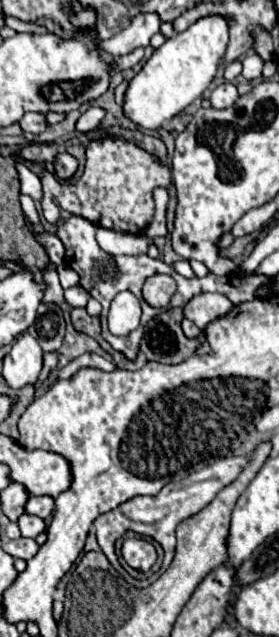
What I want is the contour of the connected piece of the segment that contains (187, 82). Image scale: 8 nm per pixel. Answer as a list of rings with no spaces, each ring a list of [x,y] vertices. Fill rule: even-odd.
[[[204,17],[188,27],[184,33],[176,33],[166,39],[162,47],[144,63],[144,67],[132,77],[124,93],[124,115],[144,127],[160,129],[164,121],[182,113],[192,101],[202,97],[214,79],[220,59],[228,45],[228,23],[224,17]]]

